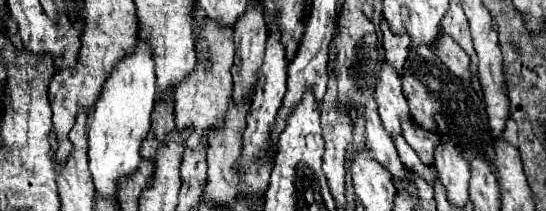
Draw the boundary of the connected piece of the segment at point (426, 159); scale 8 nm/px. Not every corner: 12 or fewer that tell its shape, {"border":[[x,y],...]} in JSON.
{"border":[[404,126],[404,138],[426,166],[440,146],[436,134]]}

